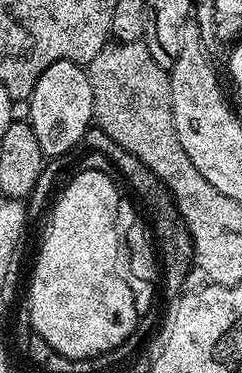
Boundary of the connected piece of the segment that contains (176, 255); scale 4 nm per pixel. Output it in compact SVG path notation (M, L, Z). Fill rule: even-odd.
M98 127L87 130L82 144L87 145L89 152L100 153L101 156L108 157L115 164L114 172L116 174L119 172L127 180L128 187L135 192L136 199L143 204L143 209L147 212L148 219L151 220L149 228L153 234L154 244L157 246L157 257L161 262L161 269L163 265L163 293L165 296L171 297L170 299L178 298L184 292L183 284L186 283L191 269L193 273L195 248L189 227L169 191L169 187L165 187L165 183L161 183L161 179L157 179L157 175L153 175L153 171L149 171L149 167L145 167L145 163L141 163L141 159L137 159L137 155L125 151L125 147L121 147L121 143L109 139L109 135L105 135L105 131L101 131Z

